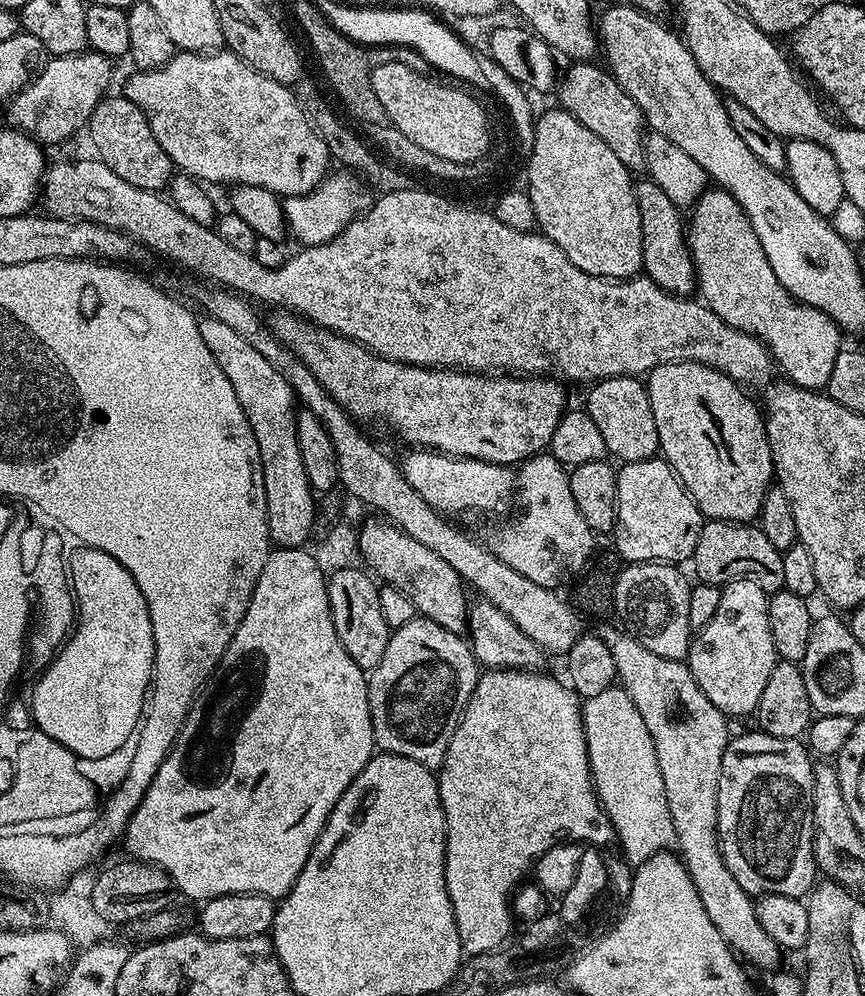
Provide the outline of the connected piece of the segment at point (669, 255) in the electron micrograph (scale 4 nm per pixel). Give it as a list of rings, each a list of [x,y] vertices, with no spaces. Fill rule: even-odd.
[[[650,178],[637,179],[634,187],[638,202],[638,218],[642,218],[642,258],[643,271],[656,283],[663,292],[670,292],[674,296],[691,297],[697,291],[696,267],[688,249],[686,235],[686,220],[681,209],[664,191],[658,182]]]

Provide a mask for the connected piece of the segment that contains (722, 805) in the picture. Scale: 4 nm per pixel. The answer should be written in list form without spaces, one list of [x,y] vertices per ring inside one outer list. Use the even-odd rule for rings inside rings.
[[[753,730],[741,736],[733,735],[722,754],[716,835],[720,838],[720,853],[726,866],[730,866],[730,874],[738,878],[738,886],[753,898],[766,895],[804,898],[818,880],[814,850],[814,760],[809,749],[800,743],[799,739],[774,738]]]

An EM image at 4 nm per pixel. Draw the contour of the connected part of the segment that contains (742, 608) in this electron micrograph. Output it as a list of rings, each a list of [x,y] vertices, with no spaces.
[[[731,580],[729,584],[720,588],[720,601],[718,610],[706,622],[706,626],[695,633],[691,646],[688,648],[688,659],[686,661],[688,669],[694,674],[694,682],[718,706],[718,710],[723,712],[725,717],[748,716],[755,713],[758,706],[758,698],[762,698],[762,690],[766,686],[766,681],[770,679],[770,670],[774,670],[778,659],[774,650],[774,638],[770,634],[770,618],[768,617],[769,593],[762,590],[749,580]]]

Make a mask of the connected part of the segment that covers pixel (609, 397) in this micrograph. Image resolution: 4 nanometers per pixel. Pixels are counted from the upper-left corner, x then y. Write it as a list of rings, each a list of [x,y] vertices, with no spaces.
[[[608,376],[589,388],[586,411],[606,442],[608,456],[617,456],[624,464],[653,459],[660,451],[660,443],[645,381],[634,376]]]

